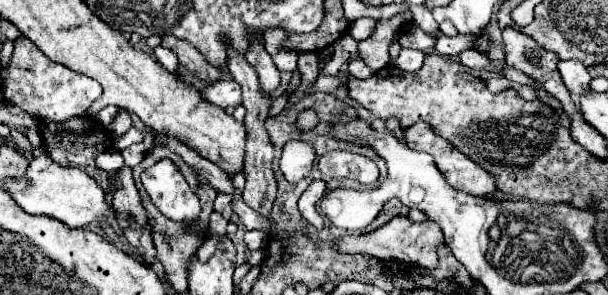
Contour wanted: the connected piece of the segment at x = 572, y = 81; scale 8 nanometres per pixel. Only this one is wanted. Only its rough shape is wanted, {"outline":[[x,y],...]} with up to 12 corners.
{"outline":[[559,61],[557,69],[571,95],[589,87],[581,61]]}

